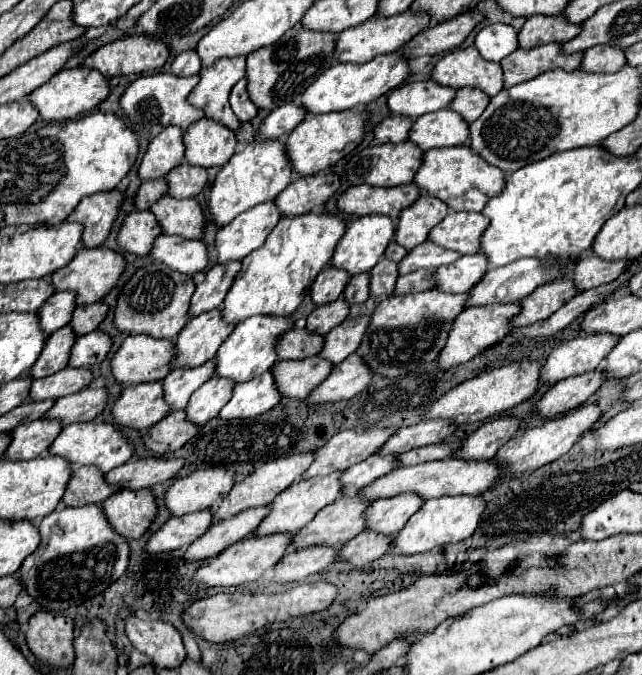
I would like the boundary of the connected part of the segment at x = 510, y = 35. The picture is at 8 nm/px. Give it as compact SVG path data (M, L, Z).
M505 23L487 25L479 31L475 39L475 47L487 61L501 61L503 57L519 49L517 31Z

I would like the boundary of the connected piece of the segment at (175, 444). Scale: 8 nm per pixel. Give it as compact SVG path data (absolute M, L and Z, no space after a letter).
M171 411L165 419L161 419L157 425L153 425L143 441L151 451L177 451L183 447L193 435L199 433L199 425L191 423L185 415L185 411Z

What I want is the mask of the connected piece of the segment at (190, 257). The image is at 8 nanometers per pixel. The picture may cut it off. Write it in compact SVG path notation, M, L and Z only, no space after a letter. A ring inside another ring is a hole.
M161 235L155 239L151 255L169 265L173 271L195 275L201 273L207 263L207 245L199 239L183 239L177 235Z

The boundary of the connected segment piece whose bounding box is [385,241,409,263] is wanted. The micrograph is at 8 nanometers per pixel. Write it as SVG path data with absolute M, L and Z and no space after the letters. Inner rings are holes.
M393 241L393 243L387 247L385 257L387 257L387 259L391 259L391 261L395 261L395 263L399 263L407 253L409 253L409 251L407 251L405 247L401 247L399 243L395 243L395 241Z

